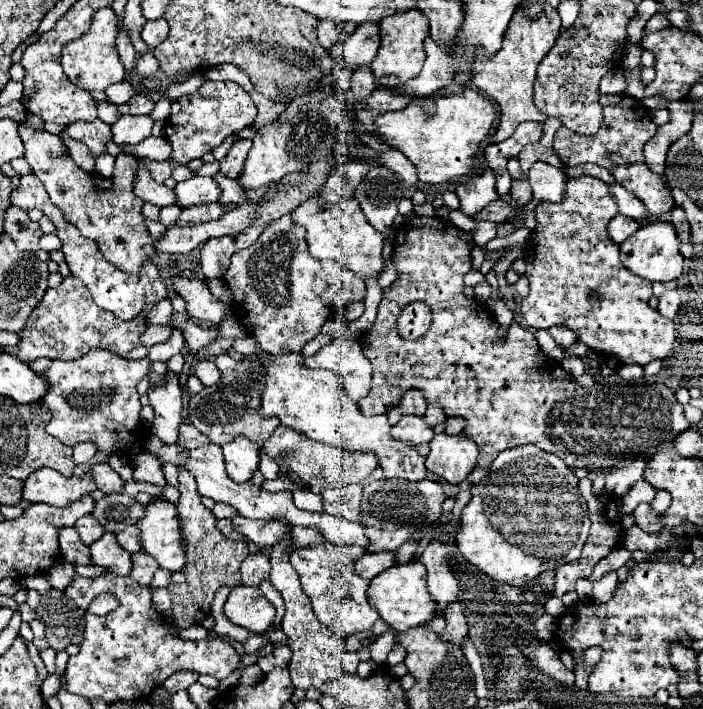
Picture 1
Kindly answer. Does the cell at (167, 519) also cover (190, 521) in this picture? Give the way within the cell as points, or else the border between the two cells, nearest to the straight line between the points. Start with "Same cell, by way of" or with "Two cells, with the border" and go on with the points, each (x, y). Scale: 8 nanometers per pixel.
Two cells, with the border (172, 573), (182, 570), (187, 561), (176, 505)

